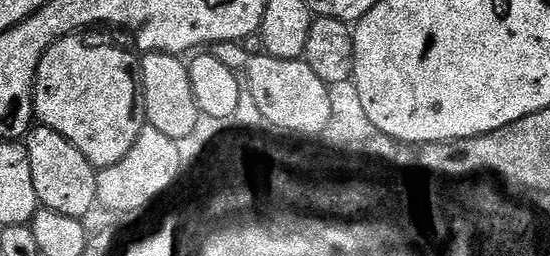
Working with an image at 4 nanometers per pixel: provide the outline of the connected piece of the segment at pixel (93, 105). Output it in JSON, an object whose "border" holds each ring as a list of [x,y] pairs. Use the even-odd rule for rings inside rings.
{"border":[[[77,34],[64,36],[43,54],[37,67],[37,82],[33,85],[33,110],[36,119],[44,127],[63,134],[63,138],[67,138],[67,142],[71,142],[75,150],[79,150],[79,154],[87,158],[87,162],[100,170],[106,165],[119,163],[139,138],[143,127],[143,120],[139,115],[139,80],[134,72],[135,56],[133,60],[131,53],[124,52],[121,48],[112,48],[109,44],[92,48],[79,37]],[[104,148],[105,160],[100,156]]]}

